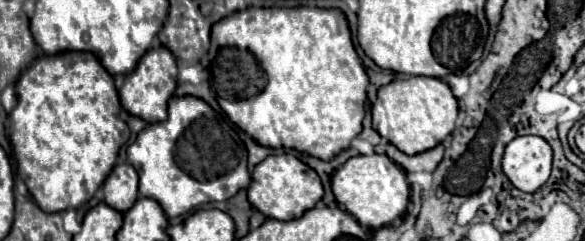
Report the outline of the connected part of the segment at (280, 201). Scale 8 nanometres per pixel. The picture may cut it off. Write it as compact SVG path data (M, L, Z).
M293 154L269 156L263 162L259 162L251 174L249 202L267 218L275 220L299 218L305 210L313 208L321 198L323 198L323 186L317 172L299 158L295 158Z

